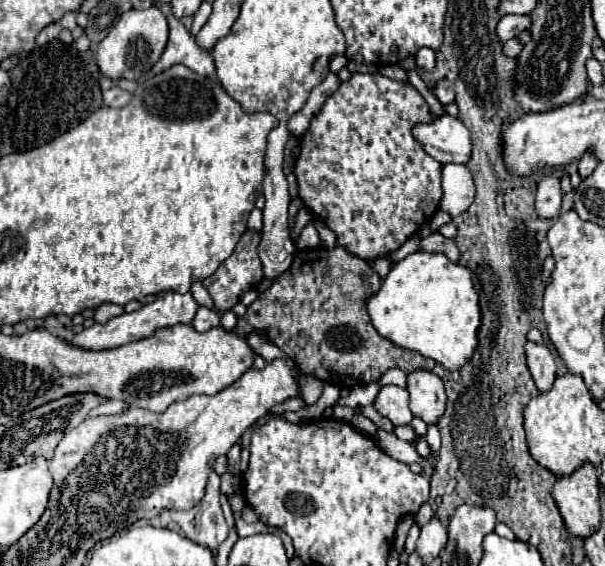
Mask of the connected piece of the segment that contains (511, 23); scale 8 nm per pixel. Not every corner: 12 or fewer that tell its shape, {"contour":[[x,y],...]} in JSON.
{"contour":[[504,16],[496,26],[502,42],[530,28],[528,16]]}

